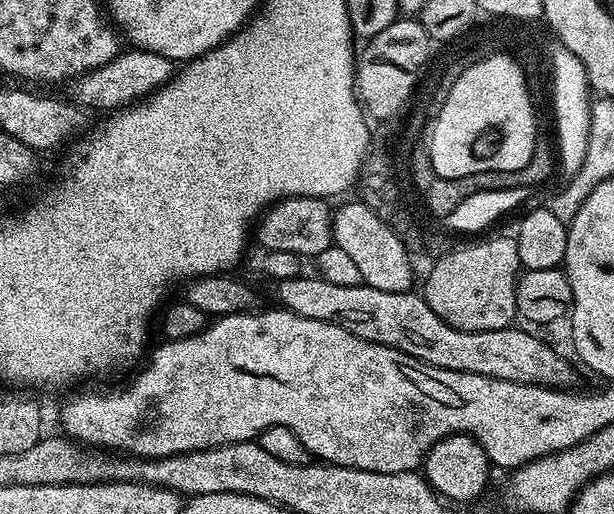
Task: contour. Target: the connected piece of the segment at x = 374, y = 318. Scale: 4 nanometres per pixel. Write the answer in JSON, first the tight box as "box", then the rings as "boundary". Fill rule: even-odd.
{"box":[276,276,574,388],"boundary":[[[314,276],[312,278],[291,278],[283,279],[276,283],[277,298],[282,307],[291,312],[295,312],[299,316],[307,316],[311,320],[323,320],[324,322],[330,322],[331,324],[339,324],[339,328],[347,328],[347,332],[351,332],[355,336],[359,336],[363,340],[371,340],[375,344],[383,344],[384,346],[390,346],[395,348],[399,352],[403,352],[407,356],[412,358],[418,358],[421,362],[425,362],[428,366],[438,366],[444,370],[454,370],[460,374],[478,374],[479,376],[487,376],[488,378],[498,378],[499,380],[511,380],[512,382],[518,382],[519,384],[535,384],[536,386],[552,386],[554,388],[569,388],[574,385],[573,382],[573,366],[564,358],[561,354],[556,354],[547,343],[541,338],[536,338],[533,334],[528,334],[525,330],[517,330],[516,325],[508,326],[507,328],[499,328],[498,330],[488,330],[487,332],[467,332],[466,330],[460,330],[459,328],[451,328],[443,321],[439,316],[435,316],[435,312],[431,312],[431,308],[424,300],[424,297],[417,292],[379,292],[379,288],[371,288],[364,284],[353,287],[344,287],[342,285],[336,285],[328,283],[323,277]]]}

